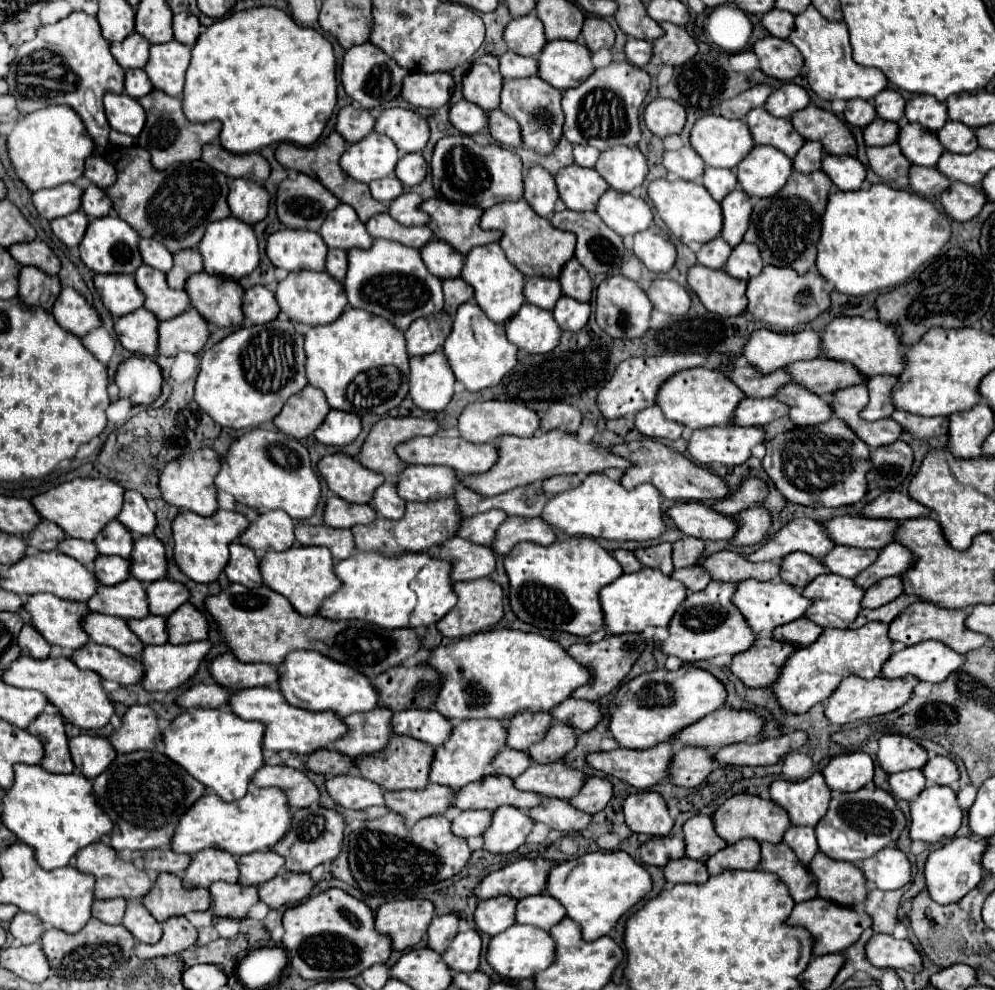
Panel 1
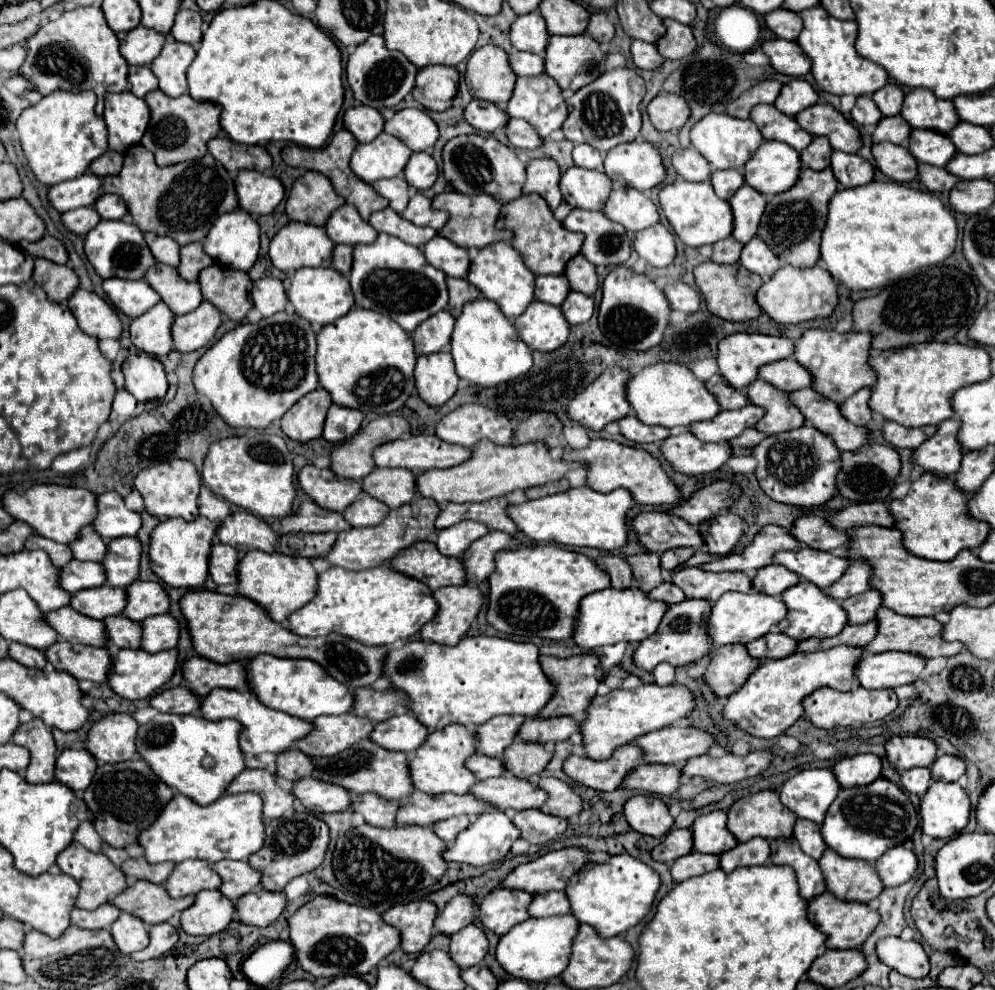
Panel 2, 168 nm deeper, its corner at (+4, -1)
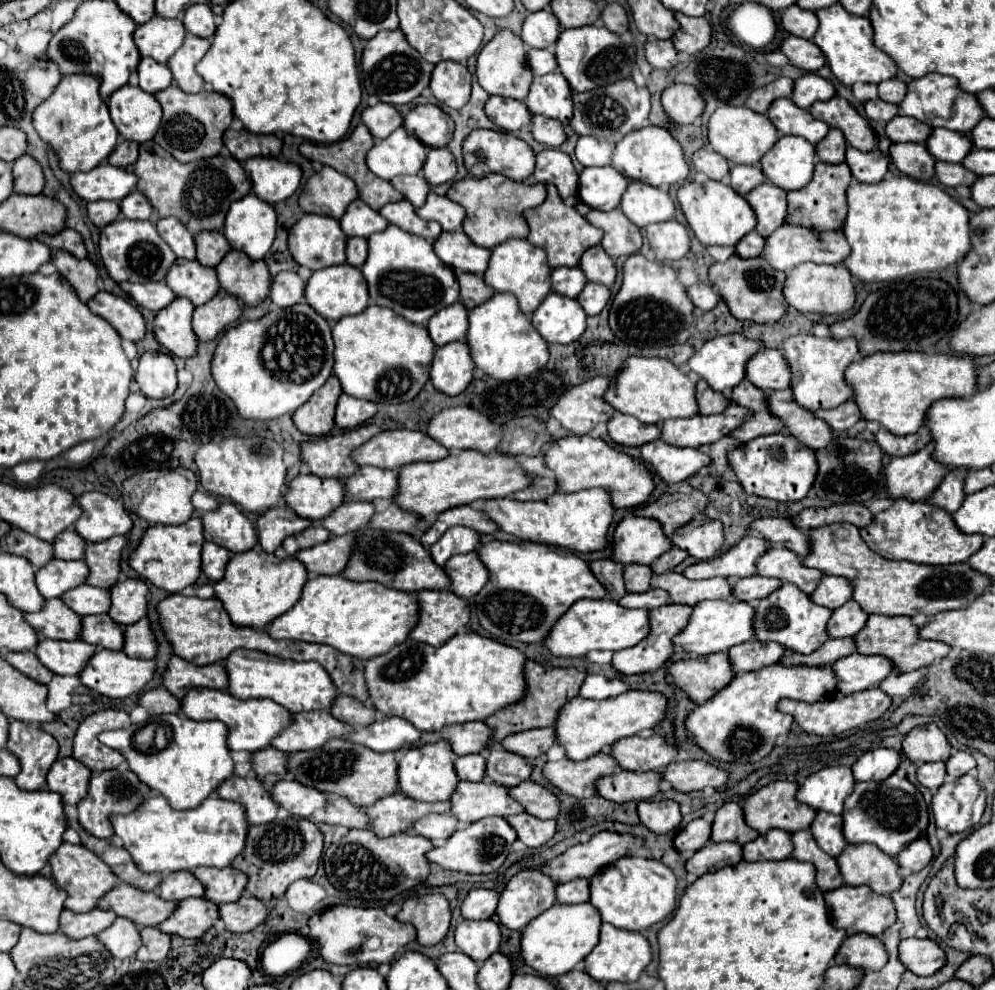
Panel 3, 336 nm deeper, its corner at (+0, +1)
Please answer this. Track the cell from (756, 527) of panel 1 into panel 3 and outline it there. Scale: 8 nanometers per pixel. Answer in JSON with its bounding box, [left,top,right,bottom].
[670,515,724,560]

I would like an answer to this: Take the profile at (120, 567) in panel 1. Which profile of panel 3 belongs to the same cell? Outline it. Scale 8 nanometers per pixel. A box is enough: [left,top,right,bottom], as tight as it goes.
[36,560,88,598]

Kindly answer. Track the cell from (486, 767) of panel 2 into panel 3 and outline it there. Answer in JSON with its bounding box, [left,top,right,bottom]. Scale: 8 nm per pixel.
[454,754,484,782]

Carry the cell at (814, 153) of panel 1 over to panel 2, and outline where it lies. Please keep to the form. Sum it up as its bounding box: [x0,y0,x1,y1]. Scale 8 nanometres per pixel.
[800,136,832,170]

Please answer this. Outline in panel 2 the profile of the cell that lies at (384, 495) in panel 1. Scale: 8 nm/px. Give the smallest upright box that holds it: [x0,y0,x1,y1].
[344,494,390,526]

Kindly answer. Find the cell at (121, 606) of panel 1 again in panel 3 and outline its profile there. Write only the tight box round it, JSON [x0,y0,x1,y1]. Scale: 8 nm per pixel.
[60,584,110,616]

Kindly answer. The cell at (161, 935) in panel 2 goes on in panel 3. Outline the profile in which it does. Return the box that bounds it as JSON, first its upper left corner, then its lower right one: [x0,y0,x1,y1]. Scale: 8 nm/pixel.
[136,928,170,962]

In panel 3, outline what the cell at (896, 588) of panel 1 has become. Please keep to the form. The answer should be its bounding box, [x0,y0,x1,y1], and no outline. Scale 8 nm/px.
[826,600,868,638]

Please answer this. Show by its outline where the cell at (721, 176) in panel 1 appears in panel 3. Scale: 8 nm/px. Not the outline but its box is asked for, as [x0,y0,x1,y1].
[730,164,766,196]

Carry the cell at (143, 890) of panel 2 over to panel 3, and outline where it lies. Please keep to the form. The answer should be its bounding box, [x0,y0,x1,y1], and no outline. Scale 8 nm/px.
[98,882,176,926]

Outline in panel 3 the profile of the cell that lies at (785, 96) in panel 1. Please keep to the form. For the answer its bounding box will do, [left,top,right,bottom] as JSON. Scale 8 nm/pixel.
[792,72,836,108]

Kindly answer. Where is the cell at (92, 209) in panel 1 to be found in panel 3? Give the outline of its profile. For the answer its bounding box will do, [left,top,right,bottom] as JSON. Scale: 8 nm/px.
[120,190,156,220]

